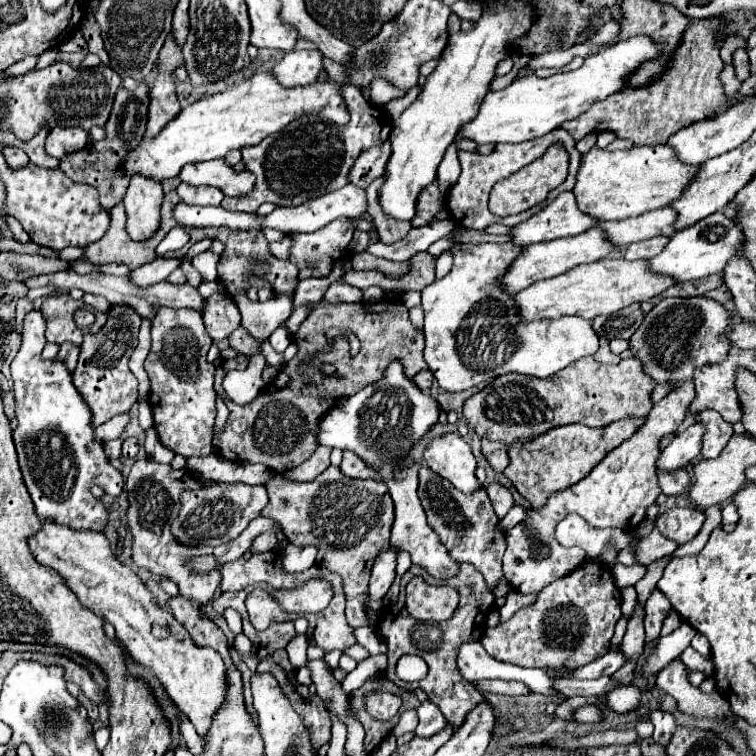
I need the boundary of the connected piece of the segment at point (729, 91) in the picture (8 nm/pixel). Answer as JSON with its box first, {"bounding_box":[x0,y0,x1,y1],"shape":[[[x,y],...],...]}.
{"bounding_box":[719,64,745,100],"shape":[[[728,64],[728,71],[722,71],[720,73],[719,79],[728,98],[735,98],[736,100],[743,100],[745,98],[745,96],[737,95],[737,88],[741,86],[741,83],[737,80],[732,64]]]}

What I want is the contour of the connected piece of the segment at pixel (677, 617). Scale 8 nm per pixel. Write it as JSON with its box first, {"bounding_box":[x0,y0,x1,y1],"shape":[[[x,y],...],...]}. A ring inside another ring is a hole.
{"bounding_box":[661,608,683,636],"shape":[[[671,608],[671,610],[669,610],[669,614],[667,614],[667,618],[665,618],[665,624],[663,624],[661,634],[663,634],[663,636],[671,634],[675,628],[679,628],[679,626],[681,626],[681,622],[683,622],[681,614],[679,614],[675,608]]]}

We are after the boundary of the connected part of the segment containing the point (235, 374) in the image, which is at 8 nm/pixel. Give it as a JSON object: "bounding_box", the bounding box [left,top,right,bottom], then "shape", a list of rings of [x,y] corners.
{"bounding_box":[223,356,265,406],"shape":[[[251,356],[245,370],[227,370],[223,376],[223,388],[227,398],[239,406],[253,402],[265,390],[265,382],[261,378],[263,368],[263,356]]]}

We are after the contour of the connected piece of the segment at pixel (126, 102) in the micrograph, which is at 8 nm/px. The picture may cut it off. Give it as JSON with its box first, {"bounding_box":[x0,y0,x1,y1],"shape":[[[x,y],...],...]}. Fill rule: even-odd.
{"bounding_box":[59,82,149,210],"shape":[[[139,82],[135,90],[127,90],[127,88],[119,86],[119,90],[115,94],[111,116],[105,124],[107,138],[103,142],[93,142],[91,146],[85,146],[83,150],[69,154],[67,158],[61,160],[59,168],[71,180],[75,180],[79,184],[91,184],[93,188],[97,188],[101,206],[105,210],[111,210],[115,204],[119,204],[129,186],[127,174],[119,174],[119,162],[123,162],[123,158],[127,158],[127,154],[135,148],[135,144],[139,144],[143,140],[143,134],[147,128],[147,102],[149,102],[147,82]]]}

